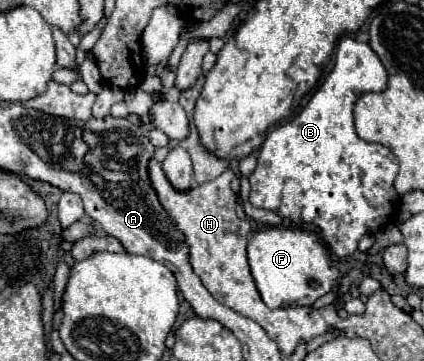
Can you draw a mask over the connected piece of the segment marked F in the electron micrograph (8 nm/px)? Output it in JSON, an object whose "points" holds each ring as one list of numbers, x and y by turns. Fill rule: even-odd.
{"points":[[265,228,251,236,249,246,249,266,255,278,257,290,269,308,283,306,311,306,317,298,331,292,339,282,339,270,331,266,327,250,319,244,317,236,299,228]]}

